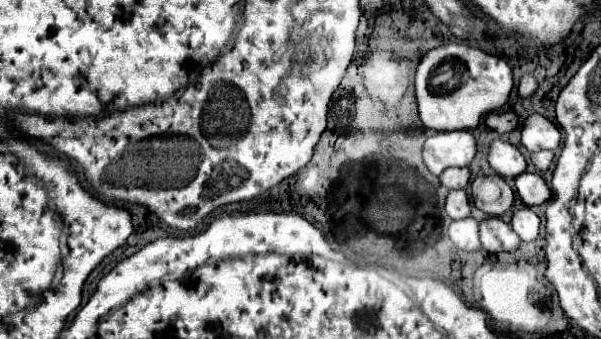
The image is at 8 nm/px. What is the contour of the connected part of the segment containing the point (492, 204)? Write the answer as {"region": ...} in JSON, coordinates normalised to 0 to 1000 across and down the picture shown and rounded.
{"region":[[[810,516],[787,528],[787,599],[794,617],[807,622],[810,634],[837,634],[850,617],[857,575],[854,558],[834,516]]]}

